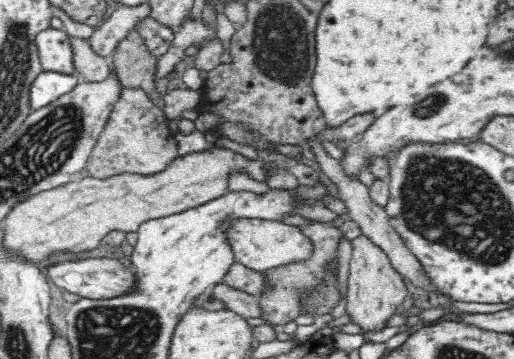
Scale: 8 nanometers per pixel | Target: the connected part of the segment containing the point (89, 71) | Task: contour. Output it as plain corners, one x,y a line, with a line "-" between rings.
70,36
70,40
75,50
75,74
80,80
87,83
100,82
111,76
109,60
93,53
89,40
76,36

